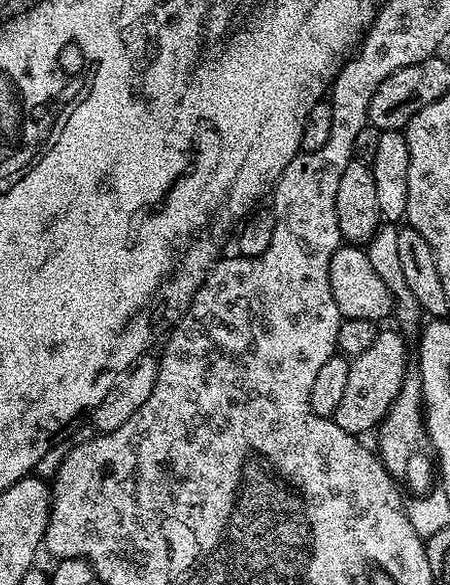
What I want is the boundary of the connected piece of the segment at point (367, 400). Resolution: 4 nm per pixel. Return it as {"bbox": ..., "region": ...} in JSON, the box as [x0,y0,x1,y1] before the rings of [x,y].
{"bbox":[335,331,409,436],"region":[[[377,331],[374,346],[366,350],[366,354],[358,354],[350,363],[350,378],[346,386],[346,394],[342,394],[342,402],[338,402],[335,421],[342,430],[360,436],[364,432],[371,433],[379,429],[384,416],[390,410],[394,398],[398,398],[400,387],[404,385],[404,377],[409,375],[408,344],[399,331]]]}

